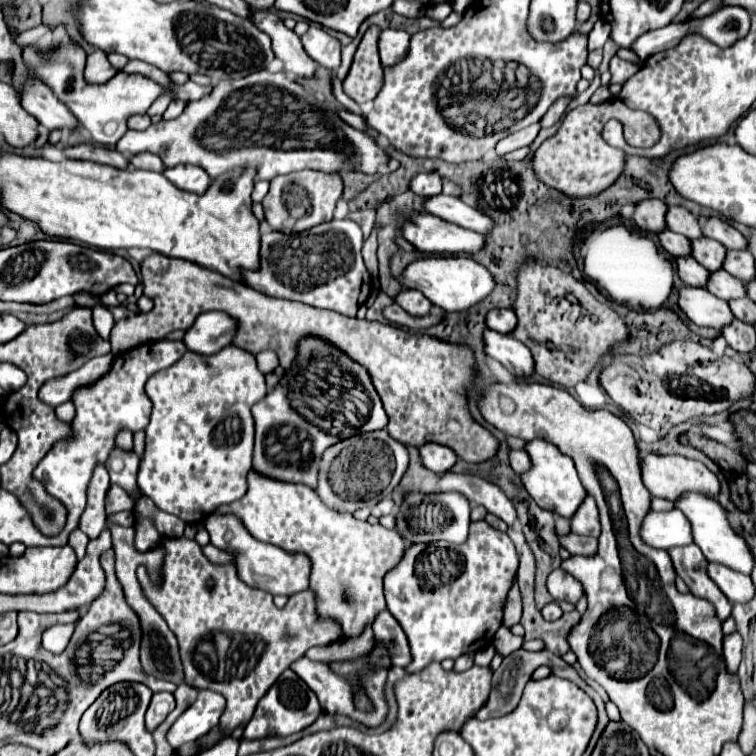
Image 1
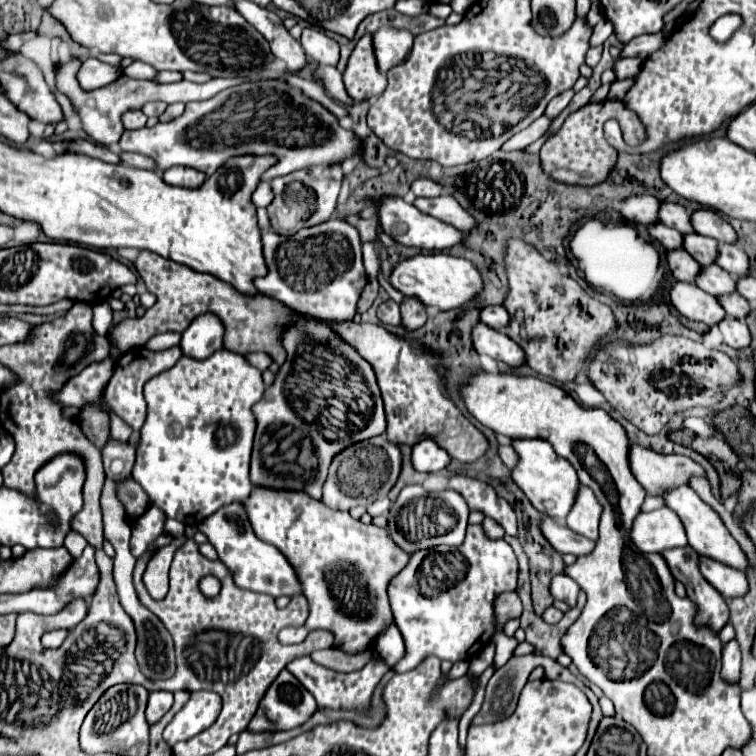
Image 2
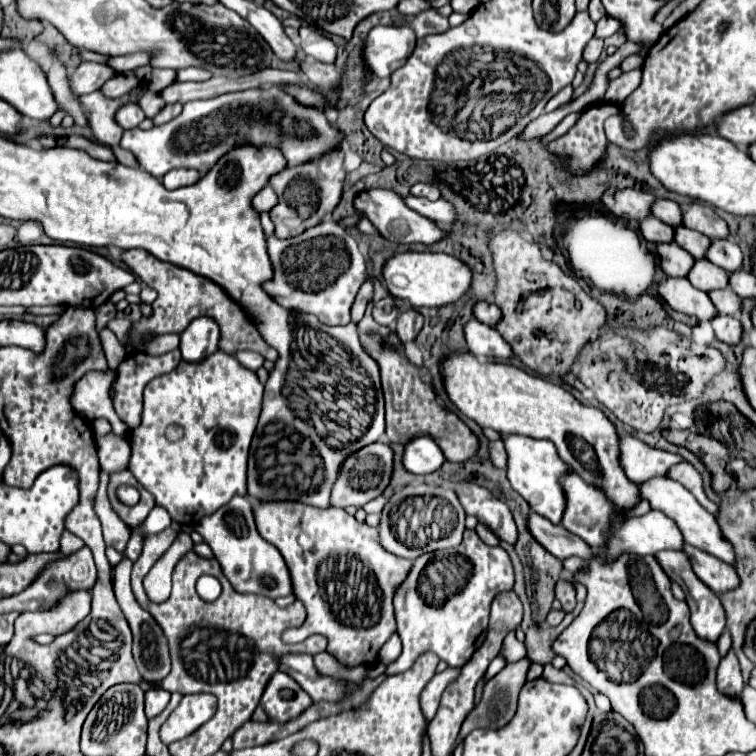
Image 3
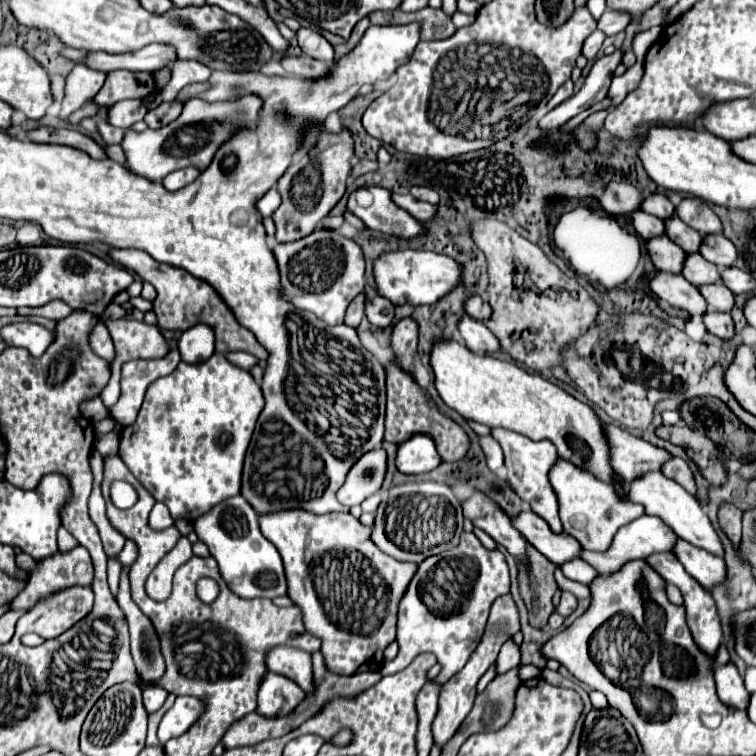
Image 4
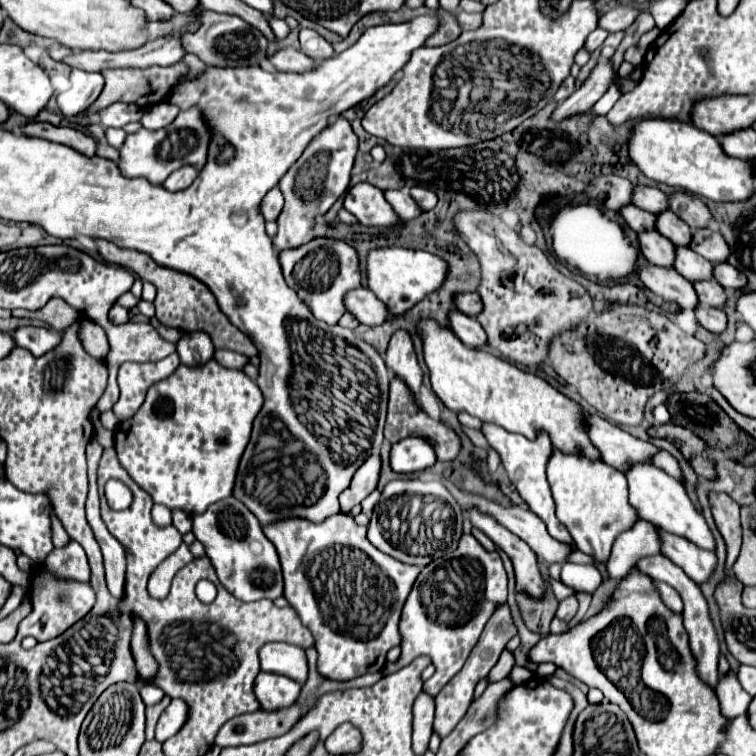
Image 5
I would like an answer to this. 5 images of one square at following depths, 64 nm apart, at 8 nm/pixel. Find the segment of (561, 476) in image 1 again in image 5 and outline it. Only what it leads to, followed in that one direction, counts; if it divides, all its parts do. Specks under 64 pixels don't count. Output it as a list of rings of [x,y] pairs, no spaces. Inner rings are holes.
[[[484,424],[482,428],[488,444],[498,450],[500,458],[502,458],[502,464],[508,472],[508,478],[512,480],[512,484],[516,486],[518,494],[522,496],[522,500],[530,506],[530,510],[534,510],[534,514],[544,520],[550,536],[554,536],[556,540],[562,540],[562,542],[570,542],[570,534],[568,530],[560,524],[560,520],[556,518],[556,510],[554,510],[554,500],[552,500],[552,492],[548,488],[548,480],[546,480],[546,464],[554,452],[554,446],[550,444],[550,438],[546,434],[540,434],[538,440],[528,440],[524,438],[522,434],[512,434],[500,426],[494,426],[494,424]]]

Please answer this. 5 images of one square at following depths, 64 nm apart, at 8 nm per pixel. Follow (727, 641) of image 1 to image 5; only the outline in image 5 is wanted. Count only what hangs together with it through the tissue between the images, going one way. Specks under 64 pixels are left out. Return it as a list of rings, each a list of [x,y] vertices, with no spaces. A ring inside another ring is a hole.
[[[728,670],[726,674],[720,676],[718,686],[716,686],[716,694],[720,700],[720,708],[722,714],[726,718],[734,718],[740,714],[746,714],[748,704],[750,704],[750,696],[746,694],[746,690],[738,684],[738,676],[734,670]]]

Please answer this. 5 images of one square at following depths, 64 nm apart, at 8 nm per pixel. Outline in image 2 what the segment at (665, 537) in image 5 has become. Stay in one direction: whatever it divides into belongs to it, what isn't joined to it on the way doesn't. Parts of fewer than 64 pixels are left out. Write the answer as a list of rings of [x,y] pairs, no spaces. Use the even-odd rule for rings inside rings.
[[[702,556],[700,558],[700,572],[724,598],[744,596],[748,592],[746,574],[736,568],[726,566],[722,562],[716,562],[716,560]]]

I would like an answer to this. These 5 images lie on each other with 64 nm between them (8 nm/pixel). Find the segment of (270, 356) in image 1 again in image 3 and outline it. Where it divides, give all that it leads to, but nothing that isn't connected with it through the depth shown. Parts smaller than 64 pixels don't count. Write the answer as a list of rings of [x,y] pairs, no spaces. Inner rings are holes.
[[[238,352],[234,354],[238,358],[238,362],[250,370],[258,370],[264,364],[264,358],[258,356],[258,352]]]

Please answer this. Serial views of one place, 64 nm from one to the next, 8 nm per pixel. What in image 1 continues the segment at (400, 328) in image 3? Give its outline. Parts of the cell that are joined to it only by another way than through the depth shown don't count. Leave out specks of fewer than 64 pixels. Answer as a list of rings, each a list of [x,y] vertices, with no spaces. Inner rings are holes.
[[[400,290],[400,294],[394,298],[394,302],[398,306],[402,306],[408,314],[414,314],[414,316],[424,316],[430,312],[430,300],[426,300],[426,296],[422,296],[422,292],[418,290]]]

